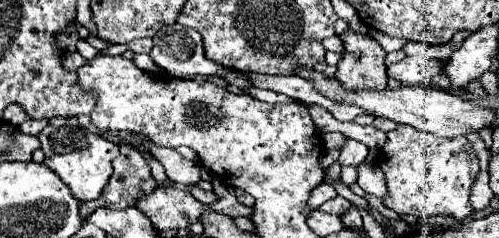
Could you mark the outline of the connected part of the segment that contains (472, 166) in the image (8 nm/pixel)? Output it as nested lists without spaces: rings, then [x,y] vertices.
[[[400,125],[394,131],[388,131],[388,141],[382,147],[376,163],[386,175],[388,197],[384,203],[396,213],[410,213],[416,217],[434,217],[450,215],[458,221],[464,221],[470,213],[470,185],[478,175],[478,157],[466,137],[436,137]]]

